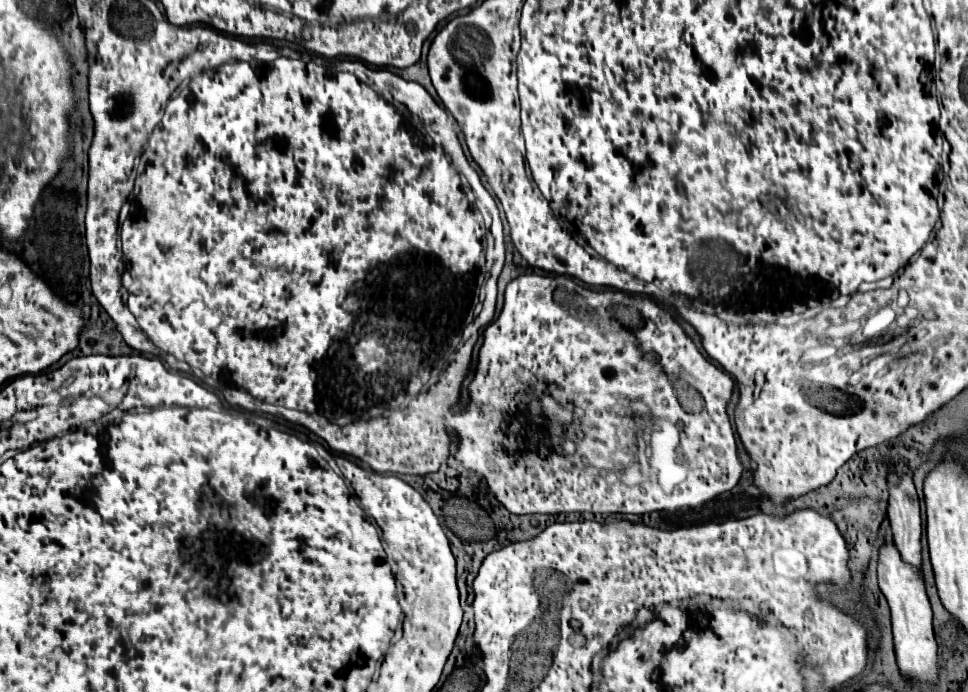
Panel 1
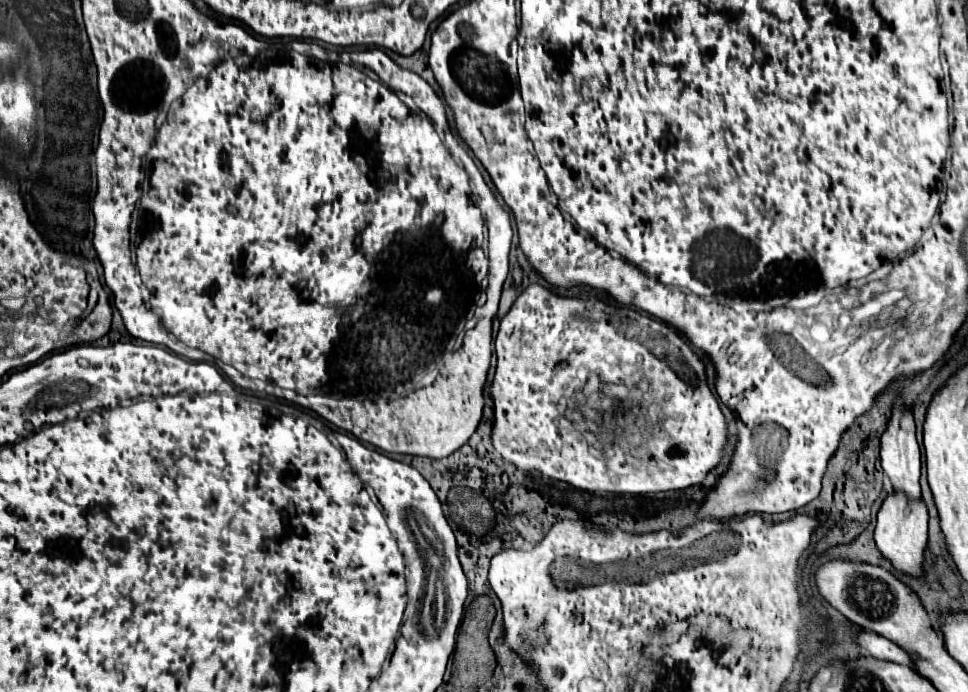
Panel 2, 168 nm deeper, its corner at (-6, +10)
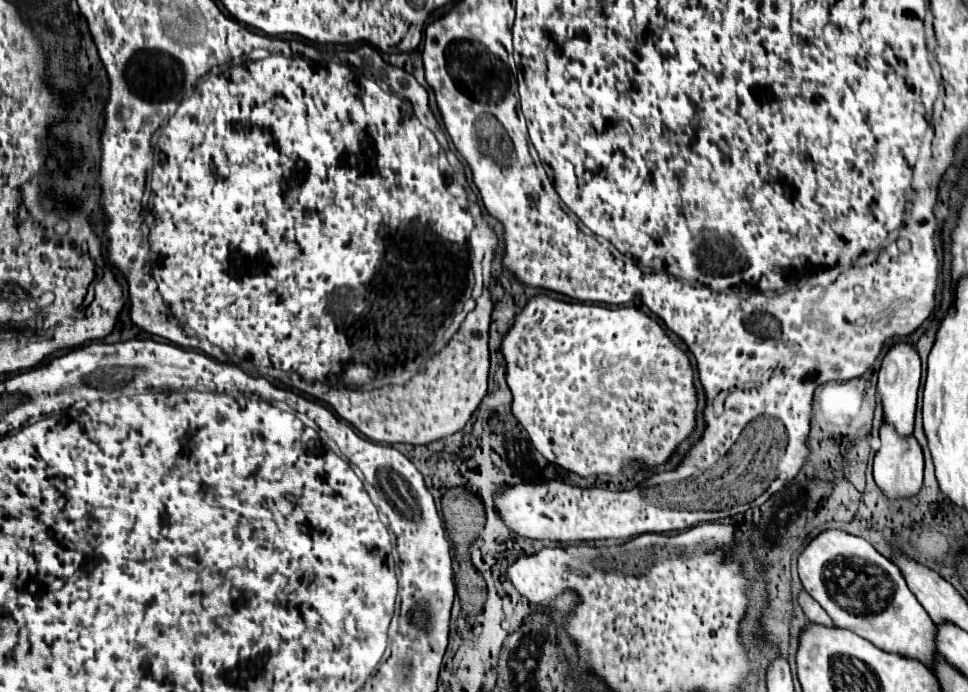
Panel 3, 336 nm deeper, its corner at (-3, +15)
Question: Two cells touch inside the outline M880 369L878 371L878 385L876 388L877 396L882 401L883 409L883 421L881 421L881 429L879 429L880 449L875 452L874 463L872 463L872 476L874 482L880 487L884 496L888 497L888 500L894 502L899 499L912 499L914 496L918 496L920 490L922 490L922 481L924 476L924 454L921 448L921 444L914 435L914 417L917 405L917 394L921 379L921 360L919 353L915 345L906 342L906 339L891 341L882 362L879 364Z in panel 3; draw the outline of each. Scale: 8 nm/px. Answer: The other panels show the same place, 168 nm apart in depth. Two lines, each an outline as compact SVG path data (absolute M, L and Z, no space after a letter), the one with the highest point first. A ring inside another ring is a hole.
M906 339L891 341L882 362L879 364L877 396L882 401L883 419L892 424L900 436L908 438L914 434L914 417L917 405L917 394L921 379L921 360L915 345Z
M885 420L881 421L880 426L881 443L880 449L875 452L874 463L872 463L873 480L883 490L884 496L887 496L888 500L897 502L901 498L912 499L914 496L918 496L922 490L924 454L921 444L914 434L908 438L900 436L892 424L885 423Z

